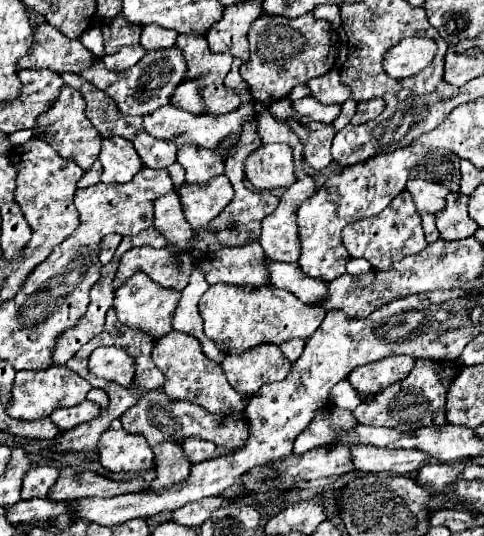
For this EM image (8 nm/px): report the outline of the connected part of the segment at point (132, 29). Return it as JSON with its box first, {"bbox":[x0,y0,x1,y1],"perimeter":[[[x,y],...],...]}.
{"bbox":[102,16,142,54],"perimeter":[[[116,16],[116,18],[110,18],[104,22],[102,32],[104,32],[106,54],[114,54],[126,44],[138,44],[140,34],[142,34],[142,26],[130,24],[122,16]]]}

